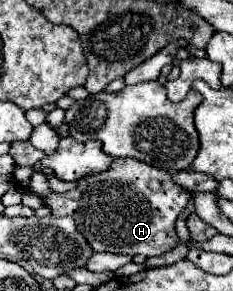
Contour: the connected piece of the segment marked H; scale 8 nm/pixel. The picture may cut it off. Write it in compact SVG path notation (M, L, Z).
M116 159L112 163L110 171L86 177L84 181L78 183L76 189L72 189L68 193L52 195L44 173L34 173L28 187L30 187L30 191L34 189L38 193L44 193L44 203L52 209L52 215L56 215L56 217L72 215L76 219L78 231L86 237L92 251L108 251L108 253L122 253L122 255L142 253L146 257L154 257L154 255L162 255L162 253L170 251L178 243L174 223L190 201L190 193L184 191L180 185L176 185L172 181L170 173L166 173L164 169L152 167L152 165L144 165L142 161L136 161L136 159Z

